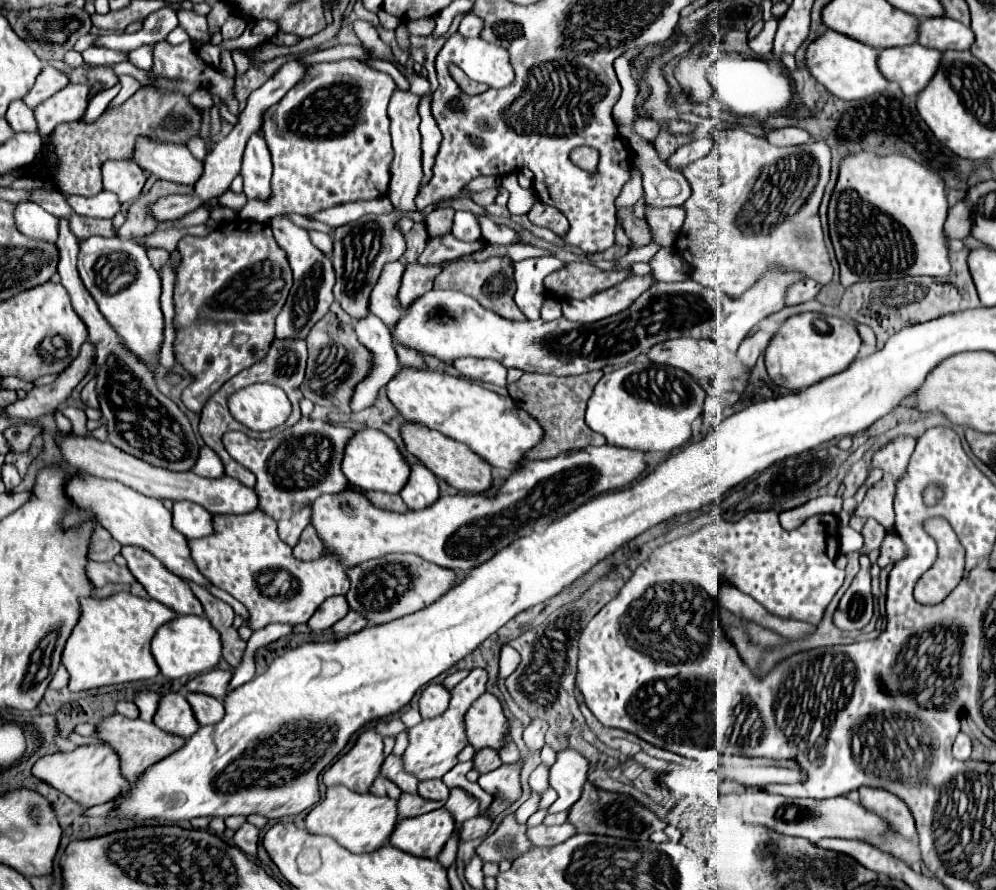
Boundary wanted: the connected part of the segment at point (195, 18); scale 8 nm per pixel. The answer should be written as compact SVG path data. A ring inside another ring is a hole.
M180 9L178 11L178 21L180 21L180 27L186 29L186 33L192 39L208 41L208 23L206 23L206 17L202 17L202 15L194 13L194 11L188 11L188 9Z

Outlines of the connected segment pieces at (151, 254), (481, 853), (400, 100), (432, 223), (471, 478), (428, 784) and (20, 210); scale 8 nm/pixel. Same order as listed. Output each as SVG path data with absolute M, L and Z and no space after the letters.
M150 249L148 251L148 259L150 259L152 267L156 267L156 271L160 271L168 263L170 253L166 249Z
M508 815L502 825L480 843L476 853L482 861L500 863L502 859L514 861L516 855L524 855L530 847L532 843L526 835L526 825L518 825L514 815Z
M396 87L390 105L388 105L388 117L390 117L390 135L392 135L392 145L394 145L394 161L392 161L392 181L390 181L390 191L388 197L394 203L396 209L408 211L416 209L414 197L418 193L420 181L422 181L422 135L418 131L420 117L418 117L418 95L414 95L410 89L404 91Z
M436 207L426 215L426 231L428 233L448 233L452 227L454 209L452 207Z
M408 423L408 427L404 427L404 435L402 435L404 443L406 443L406 451L416 455L438 479L444 479L450 487L462 491L462 493L484 493L492 487L492 467L488 461L484 461L482 457L478 457L474 451L470 451L466 445L444 437L442 433L436 433L428 427L420 427L418 423Z
M432 779L432 781L420 781L418 785L418 795L424 799L432 799L432 801L446 801L448 799L448 787L440 781L440 779Z
M32 201L16 205L14 221L16 221L16 229L22 235L28 235L30 239L38 239L46 243L56 243L58 239L56 217Z

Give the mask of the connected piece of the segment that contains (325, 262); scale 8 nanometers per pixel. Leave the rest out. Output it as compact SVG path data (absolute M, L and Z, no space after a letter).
M284 215L274 217L270 221L270 227L272 227L276 243L286 251L290 267L294 271L292 291L288 295L286 305L282 307L282 313L276 319L276 337L280 337L280 339L282 337L306 337L308 331L318 323L318 319L322 319L328 313L328 307L334 301L332 287L336 283L336 277L334 277L332 261L330 261L328 255L324 255L318 247L312 245L306 229L296 227Z

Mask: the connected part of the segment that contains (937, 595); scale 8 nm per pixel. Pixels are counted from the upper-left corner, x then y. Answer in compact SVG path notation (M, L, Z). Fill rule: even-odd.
M932 517L924 523L924 529L938 543L938 559L918 579L914 597L918 603L936 605L950 595L956 583L960 583L960 575L964 571L964 549L946 519Z

